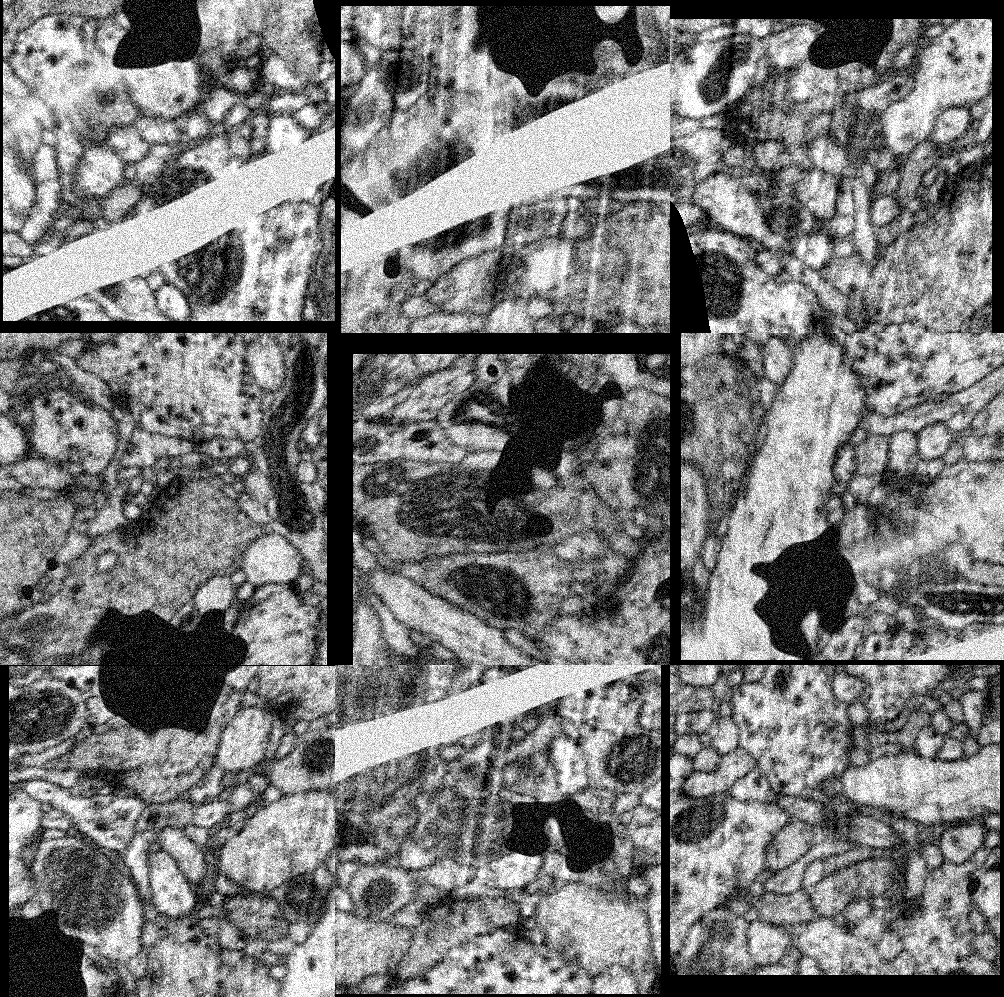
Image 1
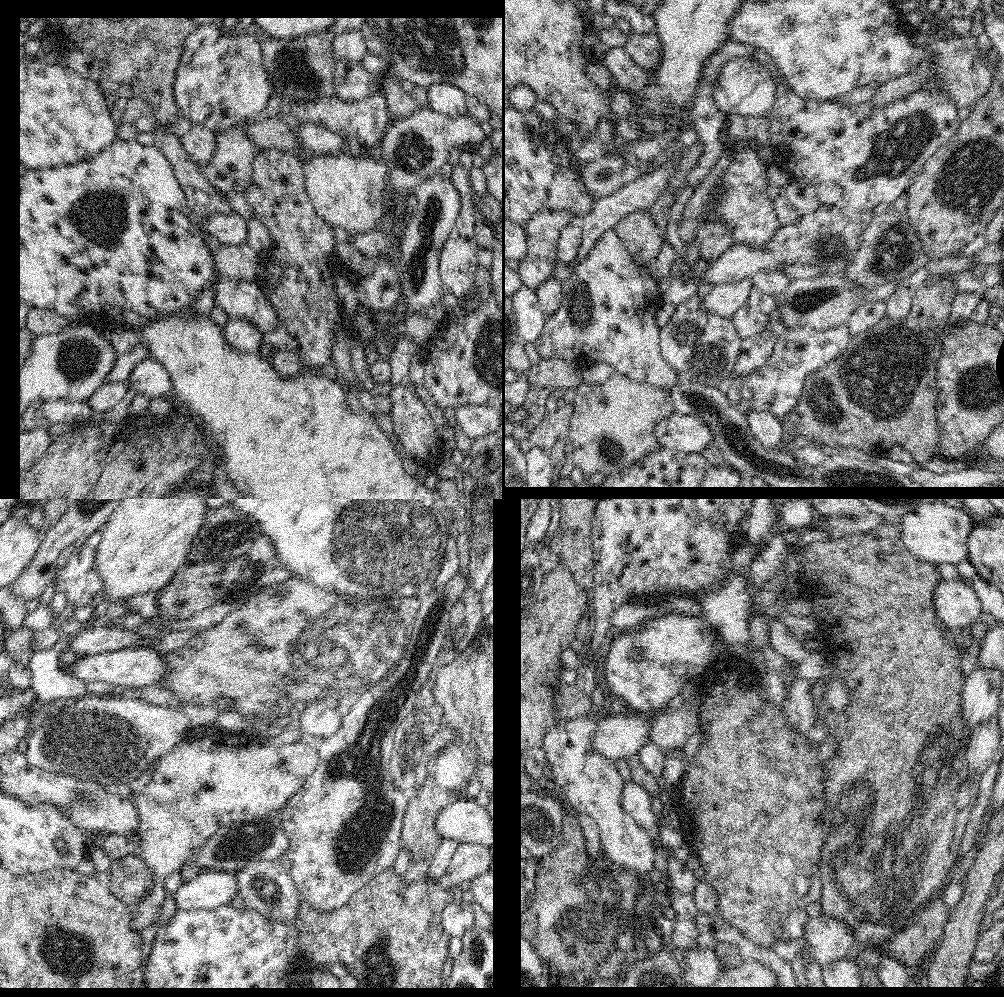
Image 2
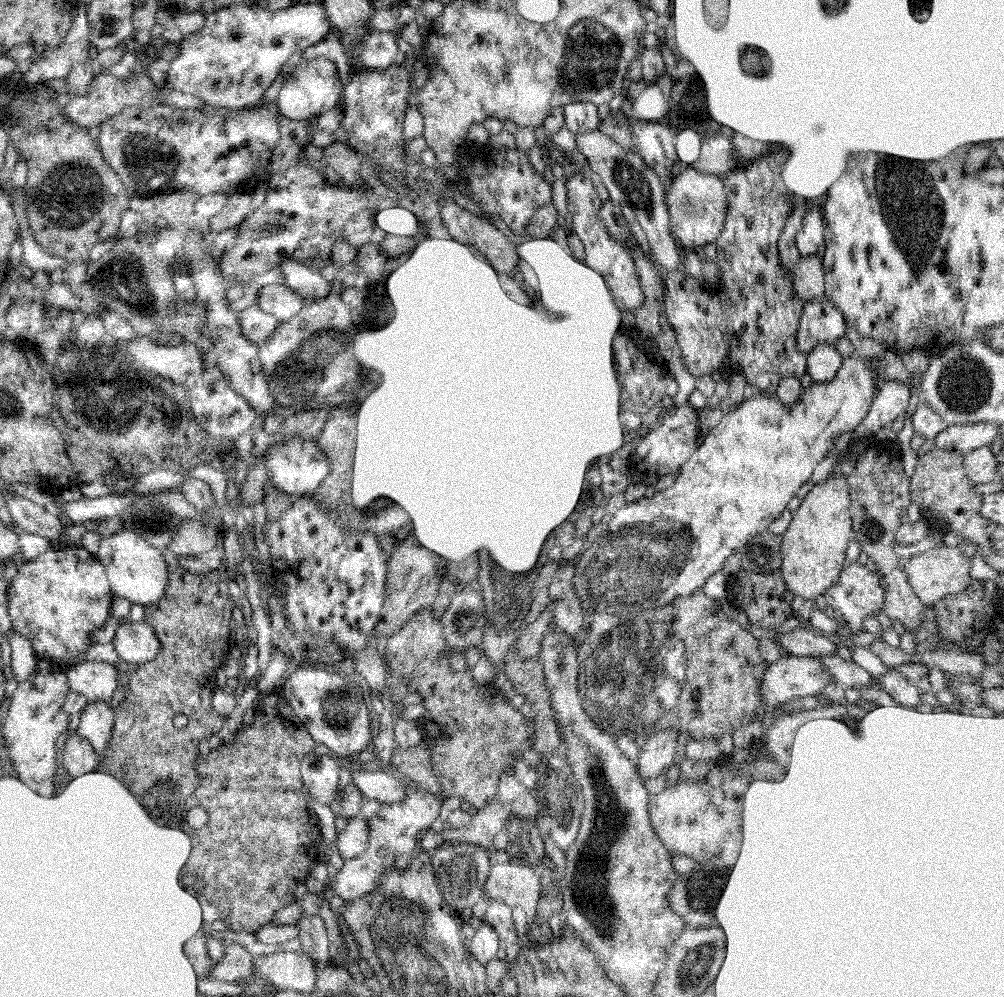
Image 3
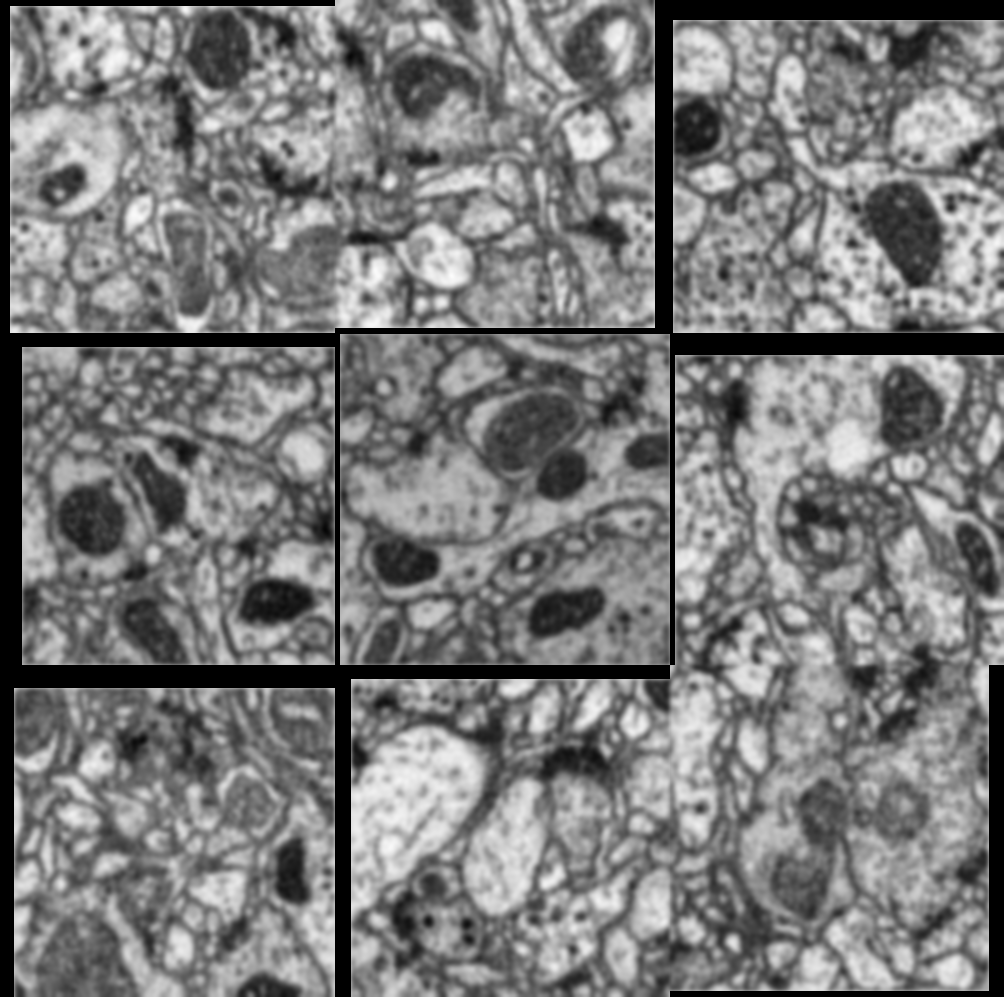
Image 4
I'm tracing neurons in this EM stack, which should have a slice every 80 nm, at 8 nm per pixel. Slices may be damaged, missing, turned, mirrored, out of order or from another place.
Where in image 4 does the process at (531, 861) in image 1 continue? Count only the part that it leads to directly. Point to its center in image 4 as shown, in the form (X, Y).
(138, 211)

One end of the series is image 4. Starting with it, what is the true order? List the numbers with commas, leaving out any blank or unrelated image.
4, 3, 2, 1

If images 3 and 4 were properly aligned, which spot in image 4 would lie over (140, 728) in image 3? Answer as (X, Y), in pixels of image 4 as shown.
(794, 729)

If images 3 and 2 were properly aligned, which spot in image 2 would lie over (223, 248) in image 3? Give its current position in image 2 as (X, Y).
(798, 236)

